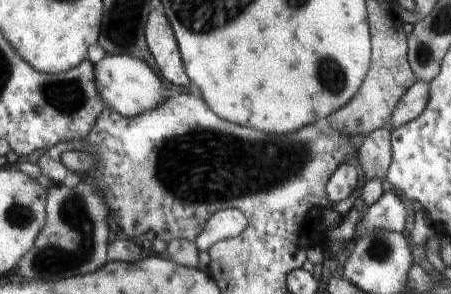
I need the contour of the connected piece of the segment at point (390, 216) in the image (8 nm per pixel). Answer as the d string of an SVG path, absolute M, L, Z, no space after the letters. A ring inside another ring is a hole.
M395 191L383 192L375 204L368 205L364 217L357 224L356 235L381 229L402 233L408 220L404 203L404 199Z

